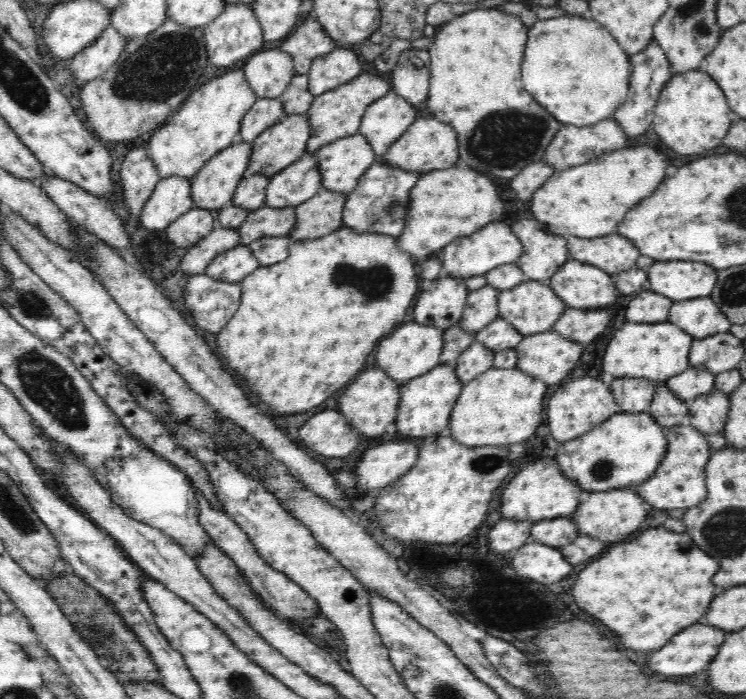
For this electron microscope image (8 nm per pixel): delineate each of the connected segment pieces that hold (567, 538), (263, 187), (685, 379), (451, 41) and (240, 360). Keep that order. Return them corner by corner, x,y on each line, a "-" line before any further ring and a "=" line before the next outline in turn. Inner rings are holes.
554,518
554,520
542,520
542,522
533,524
530,536
536,542
542,542
546,546
562,548
562,546
570,544
578,536
578,532
576,532
576,526
572,520
=
263,174
243,176
236,187
234,205
248,211
259,210
266,206
268,182
270,182
269,177
=
690,366
682,374
669,378
666,385
672,394
689,407
695,398
704,396
715,388
715,374
=
494,8
475,9
455,15
436,32
429,45
431,74
426,106
433,117
458,132
460,160
482,174
512,180
530,162
542,160
548,144
558,132
560,124
524,90
520,80
520,66
524,58
528,28
520,17
=
340,227
332,234
314,240
292,243
289,256
272,266
258,267
241,280
238,310
225,328
217,334
216,344
224,364
236,378
248,382
256,398
280,416
306,412
326,402
334,392
342,390
364,368
368,354
378,338
392,330
394,320
402,320
410,312
420,292
418,267
398,248
396,237
386,234
358,233
-
370,296
388,296
384,300
368,300

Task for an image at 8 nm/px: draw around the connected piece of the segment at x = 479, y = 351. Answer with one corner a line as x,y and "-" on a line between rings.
472,341
455,364
455,371
461,384
465,385
479,374
490,370
493,367
493,354
494,351
486,348
481,342

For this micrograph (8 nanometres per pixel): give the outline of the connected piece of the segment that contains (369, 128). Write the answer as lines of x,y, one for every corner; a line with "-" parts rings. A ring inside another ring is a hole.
390,89
382,98
371,102
361,118
359,133
366,137
373,151
381,157
400,138
408,127
416,120
414,105
399,97
394,89

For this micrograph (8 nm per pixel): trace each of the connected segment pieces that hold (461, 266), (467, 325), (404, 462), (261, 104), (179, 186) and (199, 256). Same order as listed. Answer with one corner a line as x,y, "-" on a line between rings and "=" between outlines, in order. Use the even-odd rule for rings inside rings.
496,220
470,236
454,239
441,251
442,273
454,278
472,278
472,276
485,276
498,265
512,264
517,262
523,254
523,247
520,239
514,234
511,225
=
486,284
484,287
470,291
467,296
462,320
458,326
476,334
499,318
498,293
493,285
=
398,438
368,450
355,470
358,490
383,489
404,476
418,460
419,444
418,441
=
281,97
257,99
242,119
238,139
253,143
259,134
274,126
284,116
286,114
=
179,176
162,178
144,206
140,224
146,230
164,230
194,208
192,180
=
218,220
214,226
212,232
190,247
188,254
182,258
180,270
183,274
191,277
205,272
208,264
212,263
216,256
242,245
237,228
222,228

